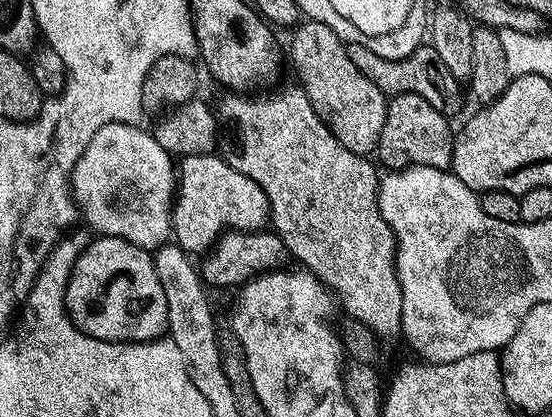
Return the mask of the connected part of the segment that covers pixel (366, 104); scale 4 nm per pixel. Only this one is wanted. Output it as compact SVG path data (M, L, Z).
M306 20L294 32L294 39L290 42L290 58L298 73L296 82L308 96L312 108L316 108L316 116L320 116L332 136L336 136L348 152L373 155L378 148L380 131L384 129L387 95L382 94L380 88L364 76L364 72L359 72L352 65L352 60L348 60L346 43L339 34L332 32L332 28L328 28L328 24Z

